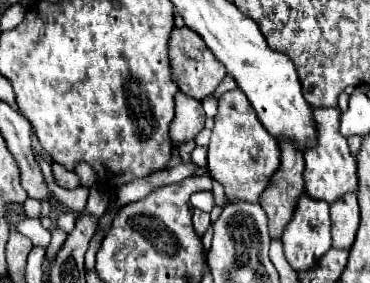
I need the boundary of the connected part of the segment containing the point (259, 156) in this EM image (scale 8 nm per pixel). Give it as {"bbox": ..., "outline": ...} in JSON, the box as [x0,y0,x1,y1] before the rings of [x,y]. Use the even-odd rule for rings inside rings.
{"bbox":[207,88,281,202],"outline":[[[239,88],[225,92],[219,98],[219,110],[215,116],[215,126],[211,132],[207,154],[207,172],[211,174],[211,178],[223,184],[225,194],[231,200],[257,202],[261,192],[269,184],[269,178],[279,168],[279,156],[281,152],[277,138],[271,136],[259,122],[245,94]]]}

